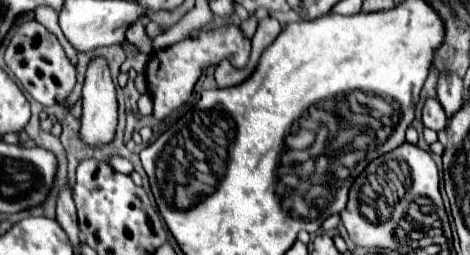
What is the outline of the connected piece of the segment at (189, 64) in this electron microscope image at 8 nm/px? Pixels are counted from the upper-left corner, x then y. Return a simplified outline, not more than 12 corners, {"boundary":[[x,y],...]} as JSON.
{"boundary":[[237,27],[153,51],[145,67],[153,117],[189,99],[205,67],[249,61]]}

